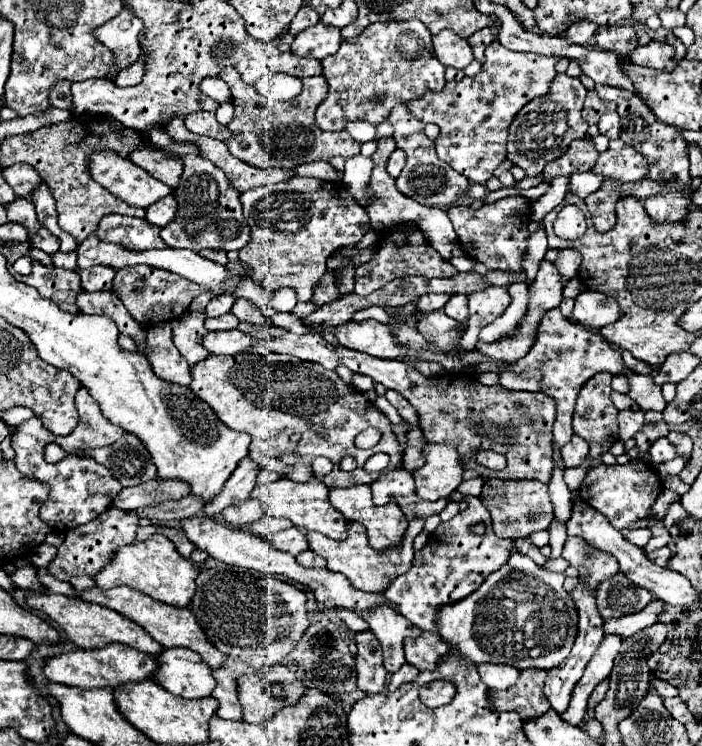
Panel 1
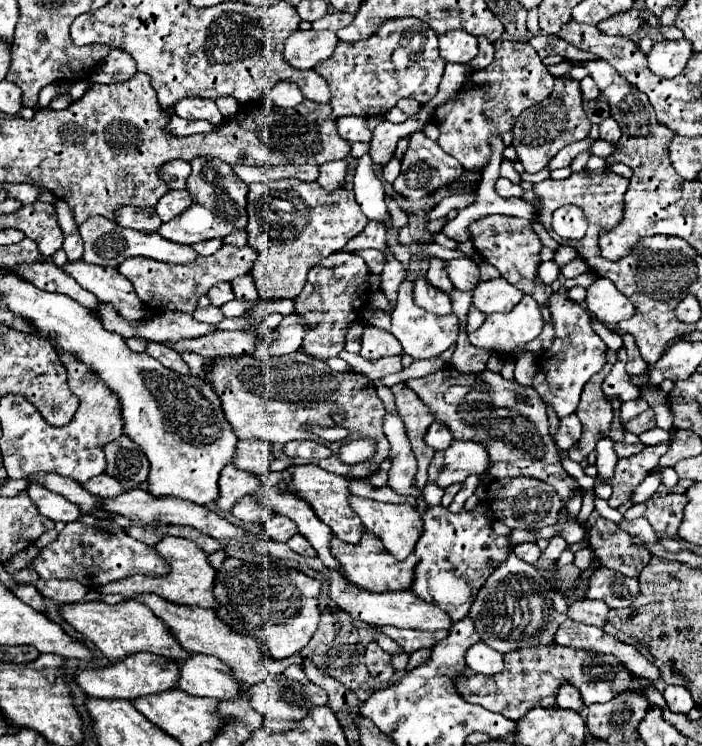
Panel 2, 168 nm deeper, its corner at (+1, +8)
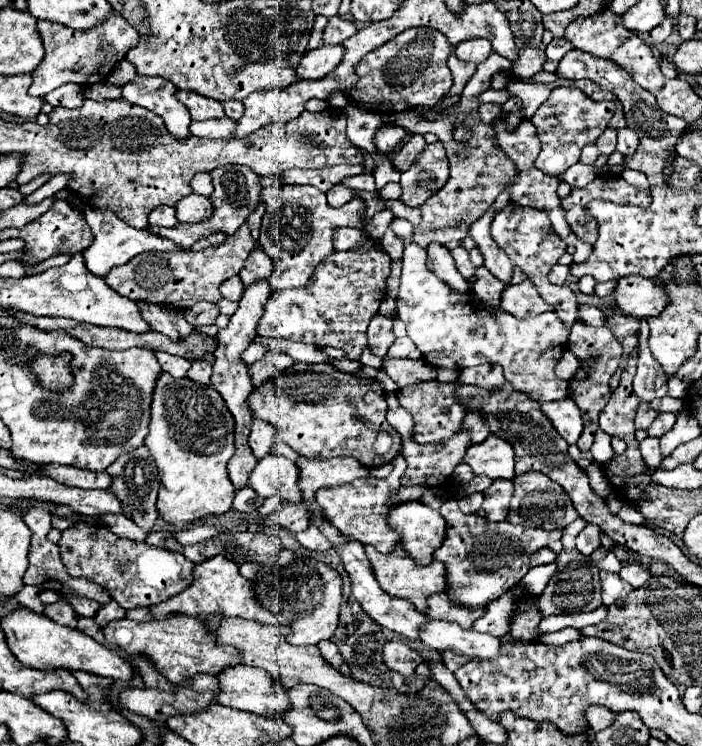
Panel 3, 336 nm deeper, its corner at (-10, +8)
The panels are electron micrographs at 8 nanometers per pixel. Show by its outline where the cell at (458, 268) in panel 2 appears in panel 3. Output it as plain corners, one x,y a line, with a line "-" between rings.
479,267
477,269
477,281
475,285
471,287
471,291
487,305
491,307
499,307
499,297
501,297
501,291
505,289
505,283
495,279
495,275
491,275
485,267

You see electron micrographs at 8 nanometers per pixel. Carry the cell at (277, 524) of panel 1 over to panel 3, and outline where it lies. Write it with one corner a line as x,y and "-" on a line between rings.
249,485
235,491
233,507
235,507
237,511
241,511
241,513
253,513
253,511
257,511
261,505
263,505
263,497
259,497

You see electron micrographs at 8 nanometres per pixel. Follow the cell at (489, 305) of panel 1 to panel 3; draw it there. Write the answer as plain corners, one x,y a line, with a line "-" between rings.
525,279
519,285
505,287
503,297
501,297
501,309
515,315
517,319
553,311
553,307
549,303
545,303
543,297
535,291
535,285
529,279

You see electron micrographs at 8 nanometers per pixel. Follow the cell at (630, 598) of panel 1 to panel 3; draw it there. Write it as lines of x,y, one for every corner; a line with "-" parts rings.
601,571
601,595
603,595
603,605
611,605
617,599
621,599
623,595
627,595
631,589
629,583
625,583
623,579
619,579
617,573
609,573
609,571

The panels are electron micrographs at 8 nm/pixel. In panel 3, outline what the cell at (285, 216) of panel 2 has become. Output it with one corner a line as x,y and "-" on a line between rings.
281,185
281,187
267,187
261,191
261,199
267,205
263,223
261,223
261,235
259,243
267,251
267,255
273,261
273,273
269,277
271,291
279,289
293,289
307,285
309,277
313,275
313,269
333,253
333,233
339,227
355,227
373,239
381,239
385,229
389,227
393,213
381,211
373,217
373,221
363,219
363,201
351,199
339,209
333,209
327,205
325,193
309,187
309,185

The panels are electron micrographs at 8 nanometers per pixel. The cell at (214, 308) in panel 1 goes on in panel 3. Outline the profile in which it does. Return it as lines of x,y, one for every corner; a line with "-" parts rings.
231,277
231,279
227,279
223,285
221,285
221,295
225,297
225,299
229,299
229,301
239,301
241,299
241,295
243,295
243,281
241,279
237,279
237,277

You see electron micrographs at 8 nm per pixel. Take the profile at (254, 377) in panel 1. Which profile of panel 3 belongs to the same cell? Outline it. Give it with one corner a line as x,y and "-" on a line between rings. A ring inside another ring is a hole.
293,363
283,375
265,381
257,391
249,395
249,407
253,415
261,421
271,423
277,429
277,435
281,441
289,443
291,449
303,457
315,459
315,457
339,457
339,455
351,455
359,459
365,467
375,467
383,465
395,459
395,455
401,449
401,435
387,423
385,413
387,413
387,403
385,403
385,393
381,385
375,379
361,379
357,375
341,373
333,369
331,365
307,365
307,363
-
385,431
391,435
393,445
385,455
377,455
373,451
373,443
377,439
377,433

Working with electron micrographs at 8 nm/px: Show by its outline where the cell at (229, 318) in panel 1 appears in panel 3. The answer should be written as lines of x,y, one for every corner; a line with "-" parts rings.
199,301
193,307
185,309
185,319
193,325
193,327
201,327
201,325
213,325
215,319
219,317
219,307
215,303
209,301

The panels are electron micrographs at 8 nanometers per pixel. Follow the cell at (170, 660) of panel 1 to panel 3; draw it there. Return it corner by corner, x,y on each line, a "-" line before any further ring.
237,665
231,669
225,669
221,675
217,675
219,679
219,695
217,701
219,705
227,705
239,711
249,711
261,717
277,717
283,719
283,715
287,713
287,709
291,707
289,699
287,699
287,689
283,685
279,685
277,681
273,681
263,669
257,667
249,667
249,665

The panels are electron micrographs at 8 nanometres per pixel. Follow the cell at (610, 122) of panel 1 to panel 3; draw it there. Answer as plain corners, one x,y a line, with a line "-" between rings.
619,129
619,143
617,143
617,151
623,155
633,155
639,147
639,137
633,129

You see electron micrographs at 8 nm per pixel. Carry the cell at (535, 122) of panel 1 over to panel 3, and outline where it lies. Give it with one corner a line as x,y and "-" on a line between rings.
569,87
553,89
549,99
531,117
531,123
537,127
537,135
543,145
535,161
535,167
545,175
563,175
571,165
579,161
581,149
599,139
599,135
607,129
613,113
615,113
613,101
597,103
597,101
591,101
579,89
569,89

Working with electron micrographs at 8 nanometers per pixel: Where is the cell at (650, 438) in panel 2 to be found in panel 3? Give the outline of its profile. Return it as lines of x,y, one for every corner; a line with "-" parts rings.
659,413
657,419
655,419
655,423
651,423
651,427
647,429
647,433
649,433
651,437
661,437
661,435
665,435
673,425
675,425
675,413

